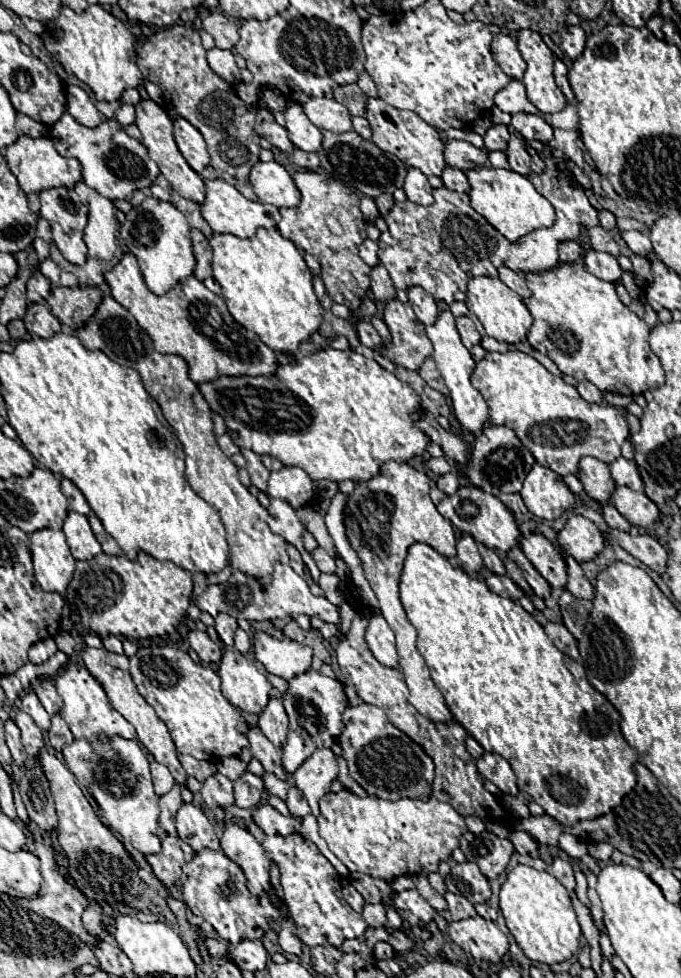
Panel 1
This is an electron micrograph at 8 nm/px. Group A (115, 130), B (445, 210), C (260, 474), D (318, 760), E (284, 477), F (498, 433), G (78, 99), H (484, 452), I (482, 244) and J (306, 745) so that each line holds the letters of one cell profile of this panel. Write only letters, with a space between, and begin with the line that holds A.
A
B I
C
D
E
F H
G
J

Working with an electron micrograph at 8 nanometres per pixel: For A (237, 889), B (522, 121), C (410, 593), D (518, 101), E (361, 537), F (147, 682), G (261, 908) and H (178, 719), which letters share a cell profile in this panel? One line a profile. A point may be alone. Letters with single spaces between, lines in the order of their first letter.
A G
B
C
D
E
F H

